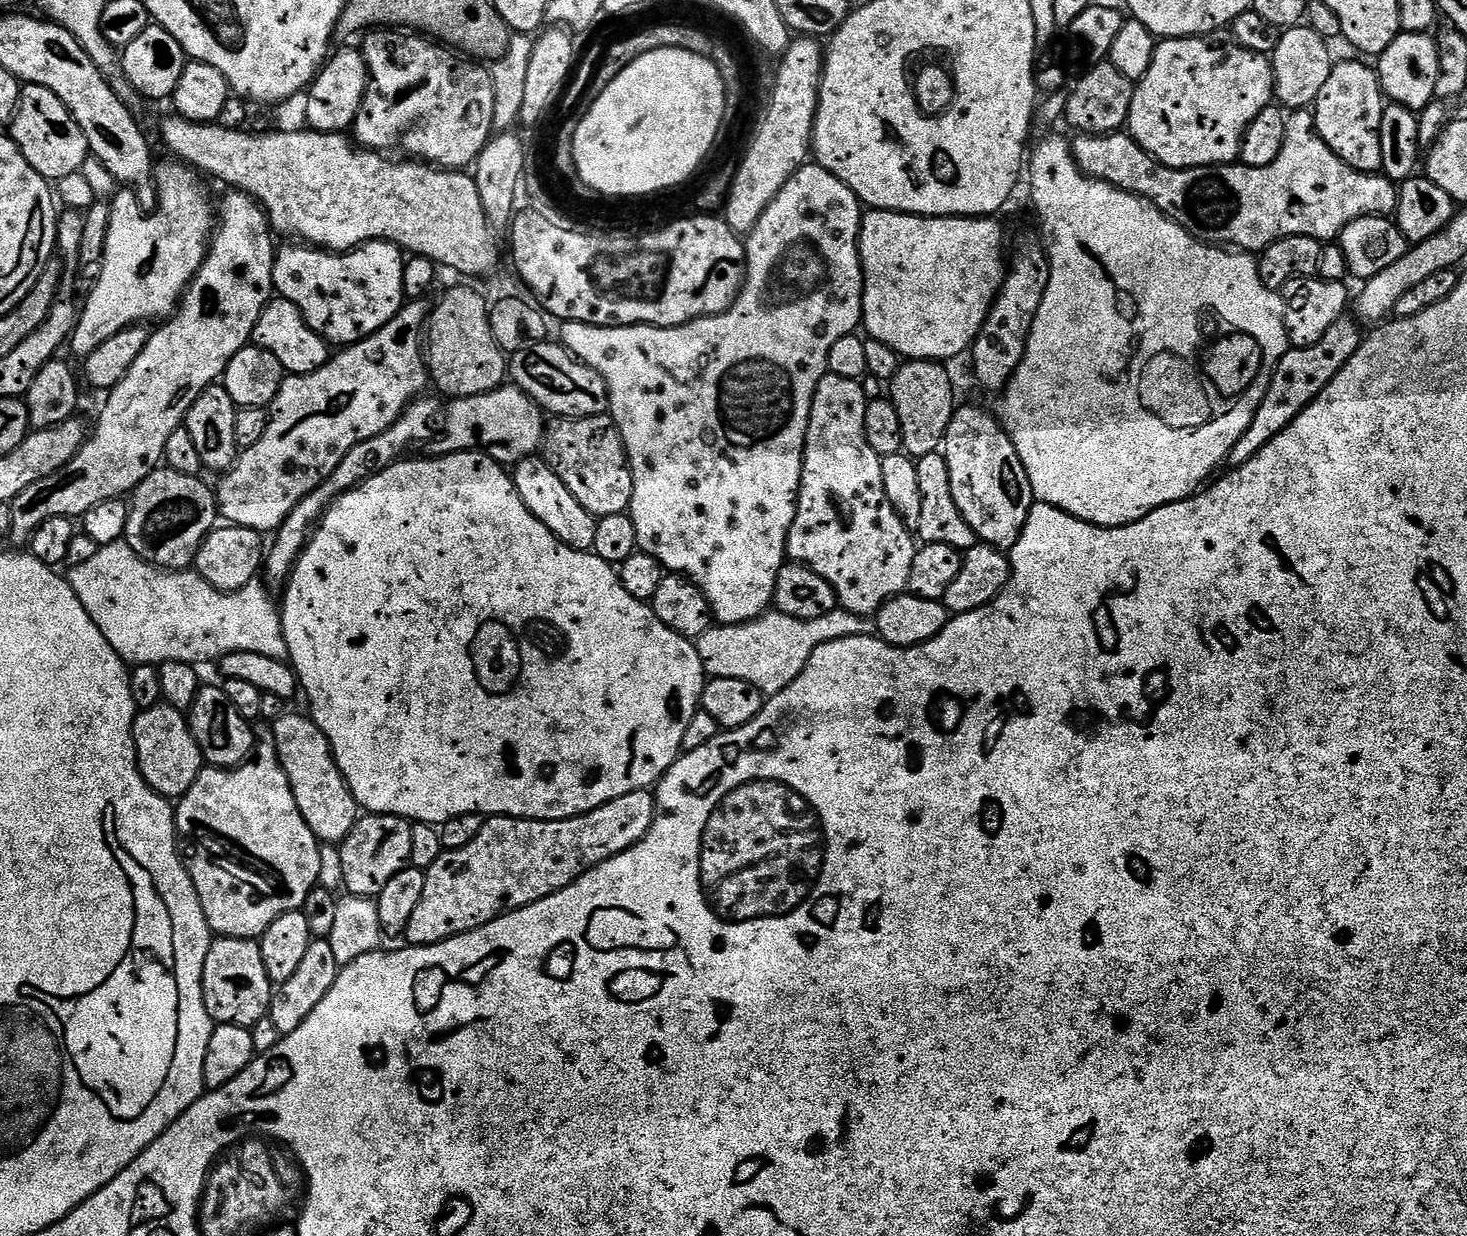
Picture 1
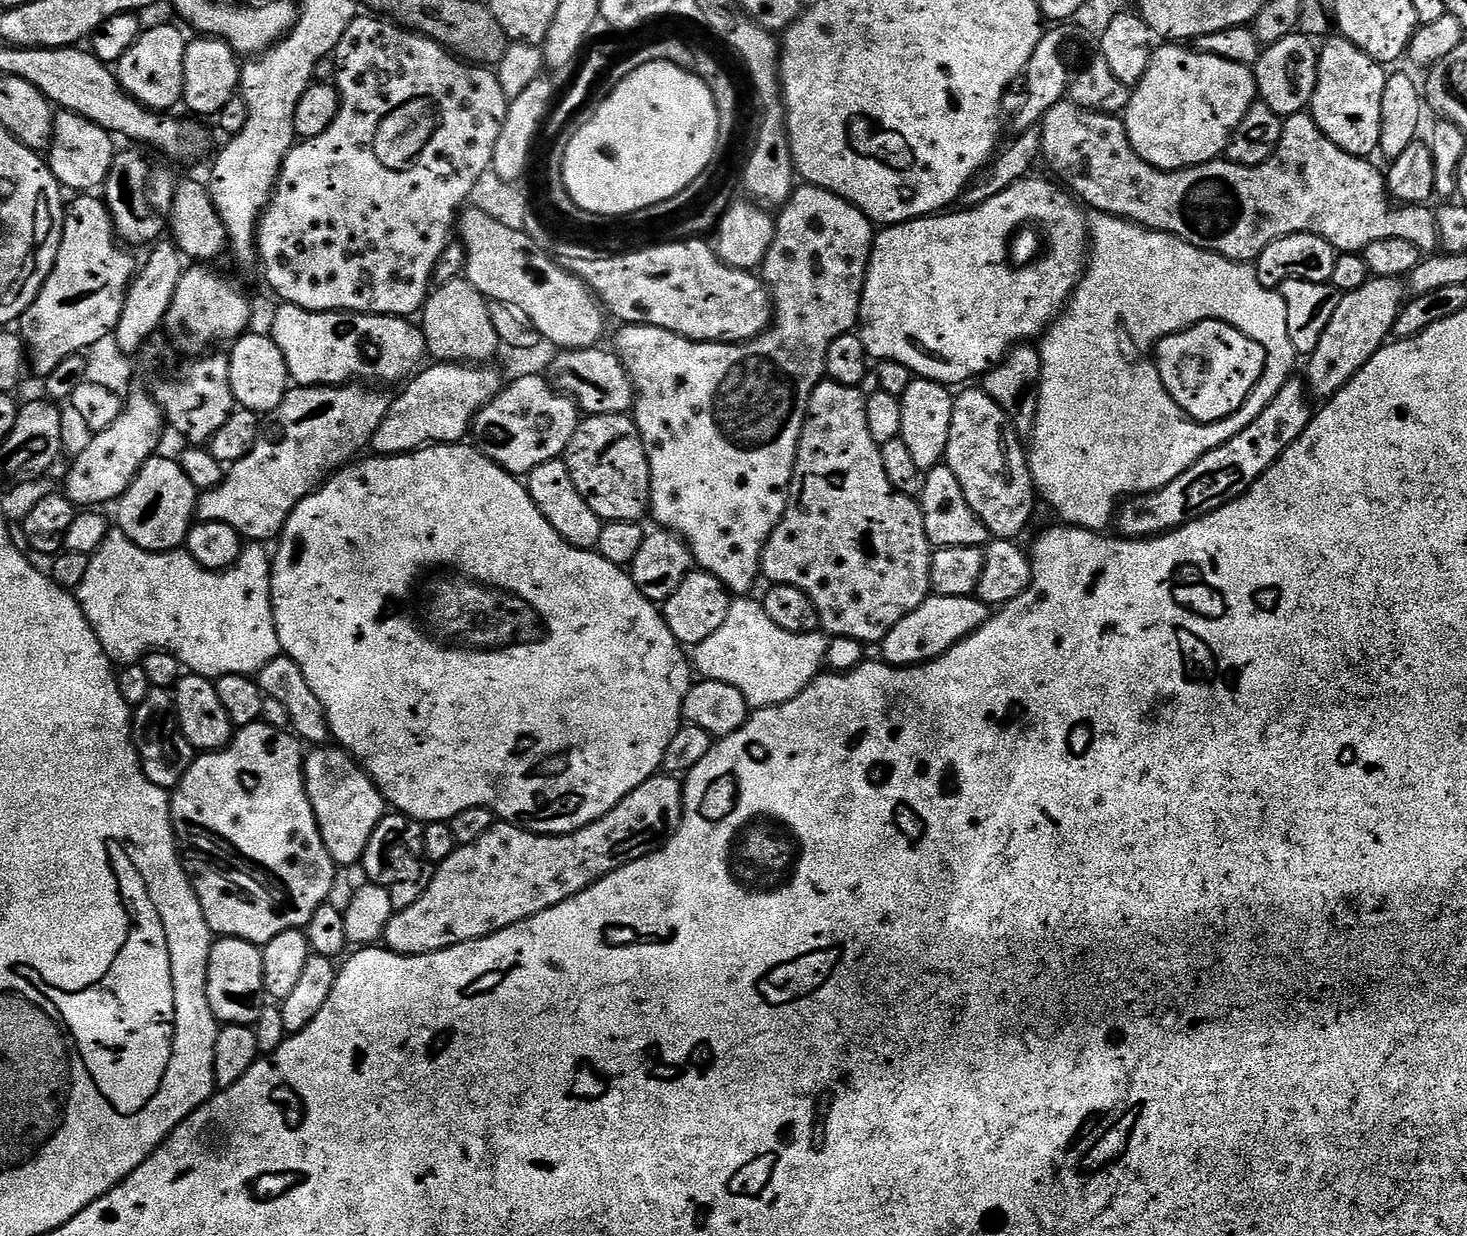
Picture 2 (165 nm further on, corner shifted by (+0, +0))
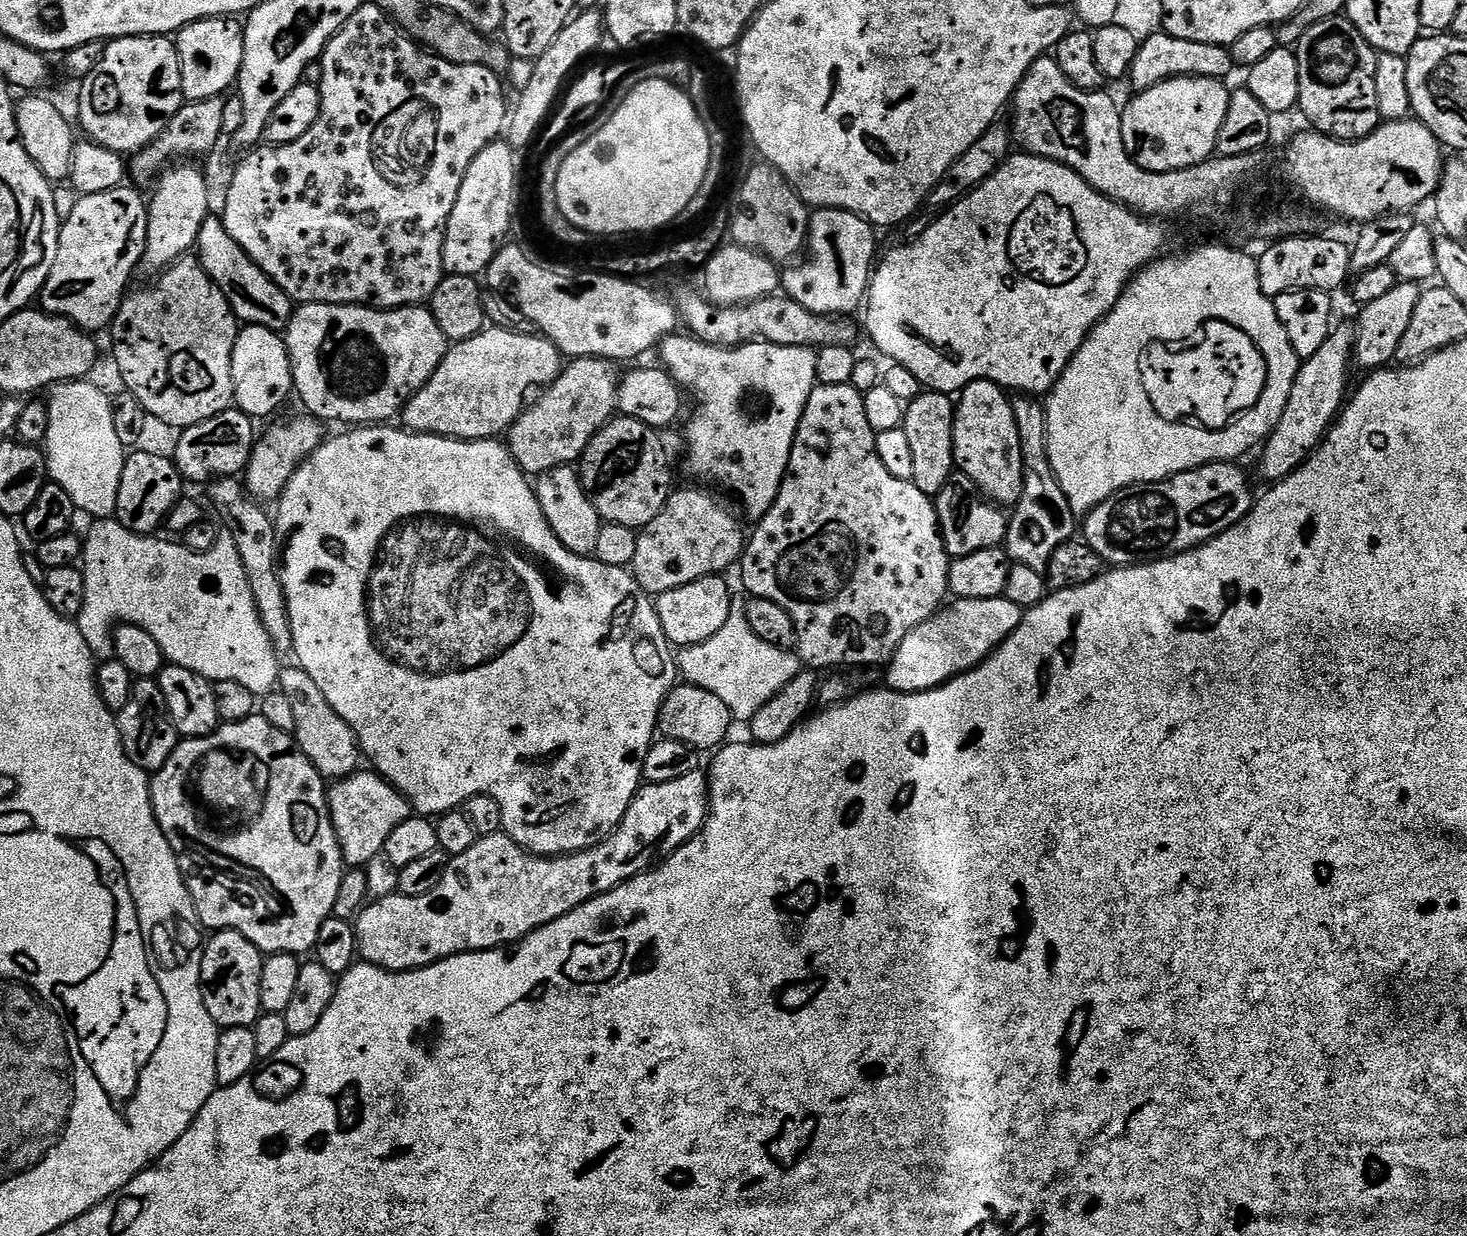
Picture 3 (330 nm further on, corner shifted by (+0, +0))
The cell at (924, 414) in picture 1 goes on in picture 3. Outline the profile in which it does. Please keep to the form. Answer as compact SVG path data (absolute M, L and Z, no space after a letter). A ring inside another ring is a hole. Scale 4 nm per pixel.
M931 390L921 391L918 398L914 398L911 404L904 409L904 433L910 441L910 447L914 457L914 478L912 483L922 494L935 497L946 487L948 481L954 475L956 459L954 458L954 418L956 410L951 395L934 392Z

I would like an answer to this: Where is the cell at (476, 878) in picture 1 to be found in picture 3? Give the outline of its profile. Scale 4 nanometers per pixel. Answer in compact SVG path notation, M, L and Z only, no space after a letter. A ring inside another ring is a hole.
M698 771L685 774L682 778L674 778L674 782L662 782L661 784L645 783L632 799L632 804L626 810L622 822L611 835L605 838L601 844L596 844L592 848L587 848L581 852L571 852L569 856L535 856L532 852L527 852L522 846L515 844L504 832L499 832L493 836L481 836L476 839L474 846L470 846L470 850L466 850L466 854L458 854L449 859L446 874L442 874L442 882L438 882L438 886L434 886L434 890L430 890L430 894L422 894L422 898L410 898L409 896L397 894L395 896L387 896L381 900L372 900L369 903L369 908L360 917L355 917L354 927L356 929L356 947L359 959L363 963L385 968L387 972L409 972L415 968L425 968L431 964L437 964L439 960L445 960L463 952L485 952L491 948L515 946L521 940L526 939L534 930L538 930L542 926L546 926L550 922L570 914L578 906L582 906L588 900L594 899L595 896L606 894L610 890L617 888L619 884L624 884L627 880L633 880L640 873L657 867L661 862L675 854L681 846L693 840L694 837L699 836L701 828L703 828L707 821L708 777L703 771Z

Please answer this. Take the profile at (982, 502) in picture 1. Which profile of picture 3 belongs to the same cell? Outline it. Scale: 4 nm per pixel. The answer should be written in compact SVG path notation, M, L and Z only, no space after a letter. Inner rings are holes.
M976 380L959 395L955 410L952 437L956 468L970 477L991 503L1015 506L1022 498L1024 467L1022 442L1018 442L1018 422L1014 422L1012 400L1007 391L992 380Z

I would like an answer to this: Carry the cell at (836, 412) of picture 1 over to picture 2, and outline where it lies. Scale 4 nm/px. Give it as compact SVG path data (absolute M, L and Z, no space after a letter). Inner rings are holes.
M827 378L821 380L820 385L812 391L812 397L808 403L808 413L804 419L800 441L796 447L796 461L792 471L792 484L788 488L788 505L784 511L784 517L770 534L760 559L763 579L765 581L768 579L769 585L798 586L798 590L805 592L810 598L810 602L814 602L814 606L818 610L820 628L829 637L856 639L865 646L871 646L871 644L876 646L883 642L886 634L890 634L890 630L898 622L902 622L902 618L906 618L906 614L918 610L918 606L922 606L924 599L932 592L930 566L932 565L933 551L932 543L928 541L924 515L919 503L913 497L894 490L894 486L890 486L890 478L886 478L886 469L882 466L880 445L874 442L874 438L870 438L870 426L866 426L866 397L864 393L859 388L842 386Z

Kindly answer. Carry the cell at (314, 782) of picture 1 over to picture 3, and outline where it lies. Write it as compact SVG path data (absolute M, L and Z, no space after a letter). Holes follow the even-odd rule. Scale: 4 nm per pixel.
M358 770L343 780L337 780L327 789L328 809L332 825L336 827L344 863L351 867L353 864L357 870L383 853L386 838L390 838L390 834L394 834L394 830L398 830L398 826L410 815L408 799L395 786L375 771L364 771Z

